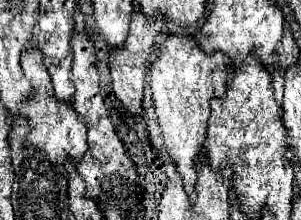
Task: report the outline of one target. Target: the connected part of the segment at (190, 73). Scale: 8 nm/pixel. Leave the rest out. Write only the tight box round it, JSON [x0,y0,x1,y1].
[150,35,224,199]

